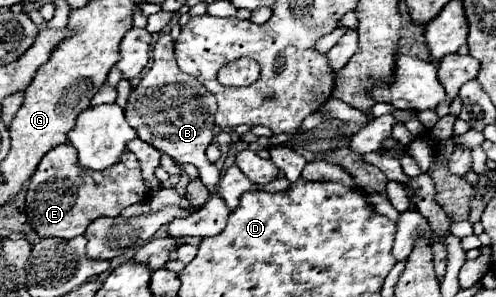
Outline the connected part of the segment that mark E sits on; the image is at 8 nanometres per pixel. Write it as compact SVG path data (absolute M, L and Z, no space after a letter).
M65 143L49 151L37 165L33 177L29 179L25 195L25 213L39 237L59 237L73 239L85 233L87 225L97 217L119 217L121 211L133 203L143 203L149 199L149 189L143 179L139 159L127 151L121 163L97 171L97 183L77 163L77 151L73 145Z

